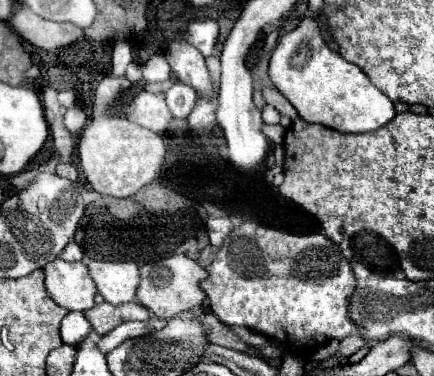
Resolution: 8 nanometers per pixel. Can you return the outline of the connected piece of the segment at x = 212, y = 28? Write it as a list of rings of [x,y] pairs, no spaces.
[[[204,20],[204,22],[192,22],[184,34],[184,38],[202,52],[202,56],[210,56],[214,50],[214,44],[218,40],[218,24],[216,20]]]

